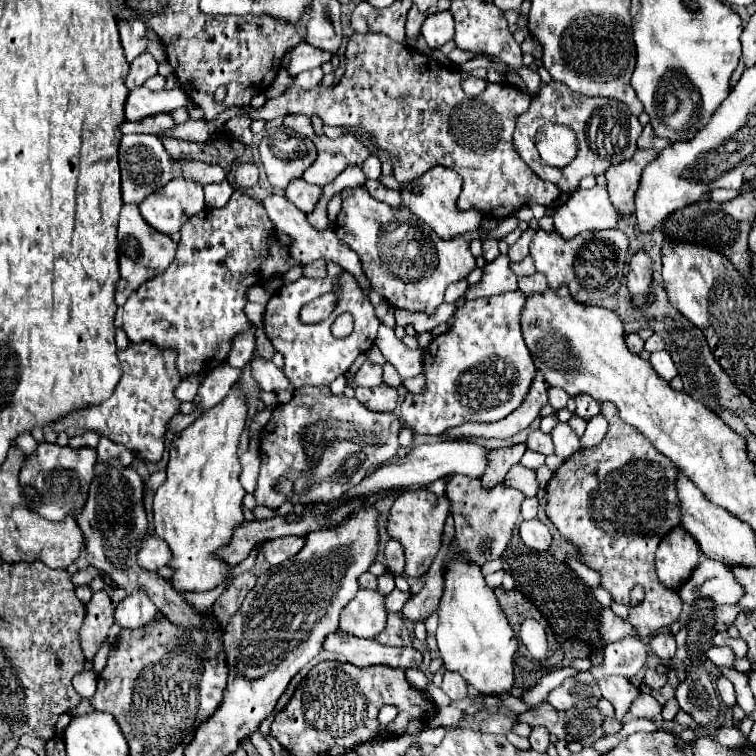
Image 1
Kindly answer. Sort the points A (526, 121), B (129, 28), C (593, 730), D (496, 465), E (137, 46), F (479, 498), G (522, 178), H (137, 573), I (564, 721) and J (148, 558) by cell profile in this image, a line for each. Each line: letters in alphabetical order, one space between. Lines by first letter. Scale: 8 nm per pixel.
A
B E
C I
D
F
G
H
J

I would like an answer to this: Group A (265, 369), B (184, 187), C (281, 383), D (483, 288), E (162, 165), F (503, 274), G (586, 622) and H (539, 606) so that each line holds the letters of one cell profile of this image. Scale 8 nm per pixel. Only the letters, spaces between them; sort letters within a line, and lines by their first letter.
A C
B
D F
E
G H

